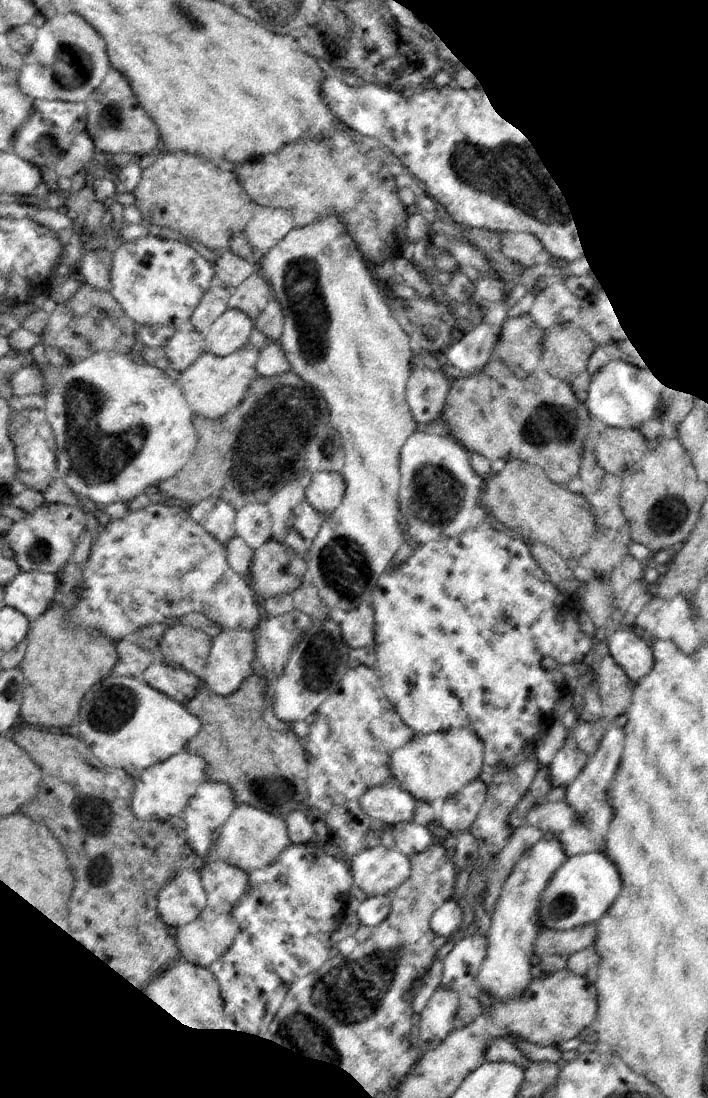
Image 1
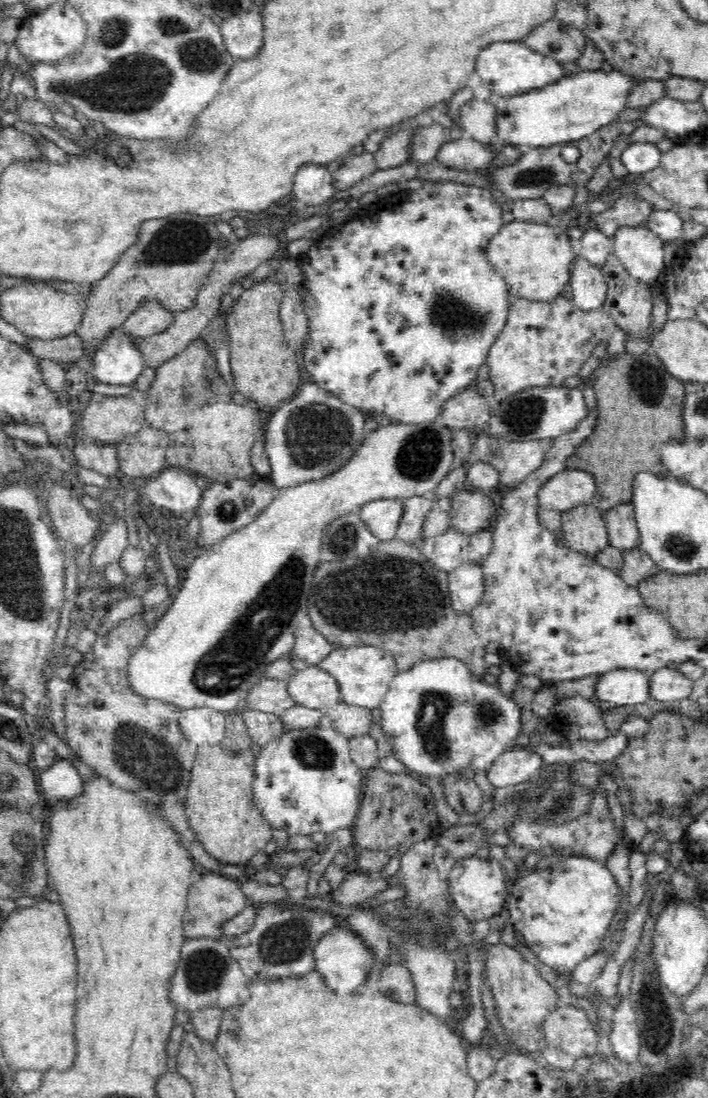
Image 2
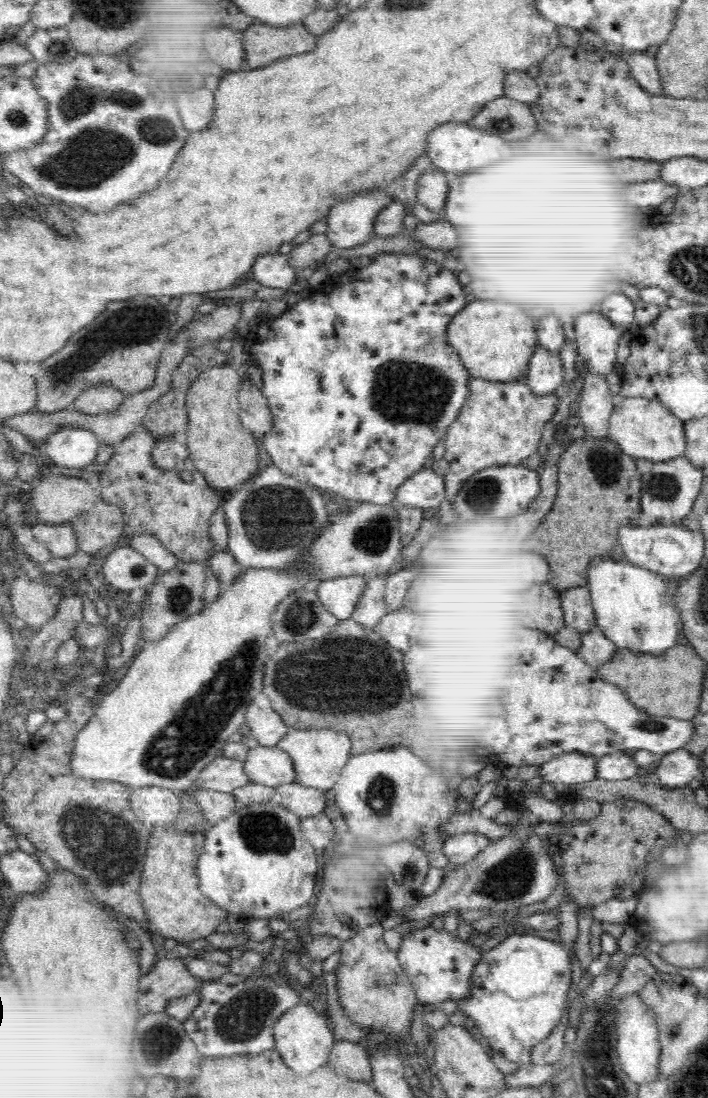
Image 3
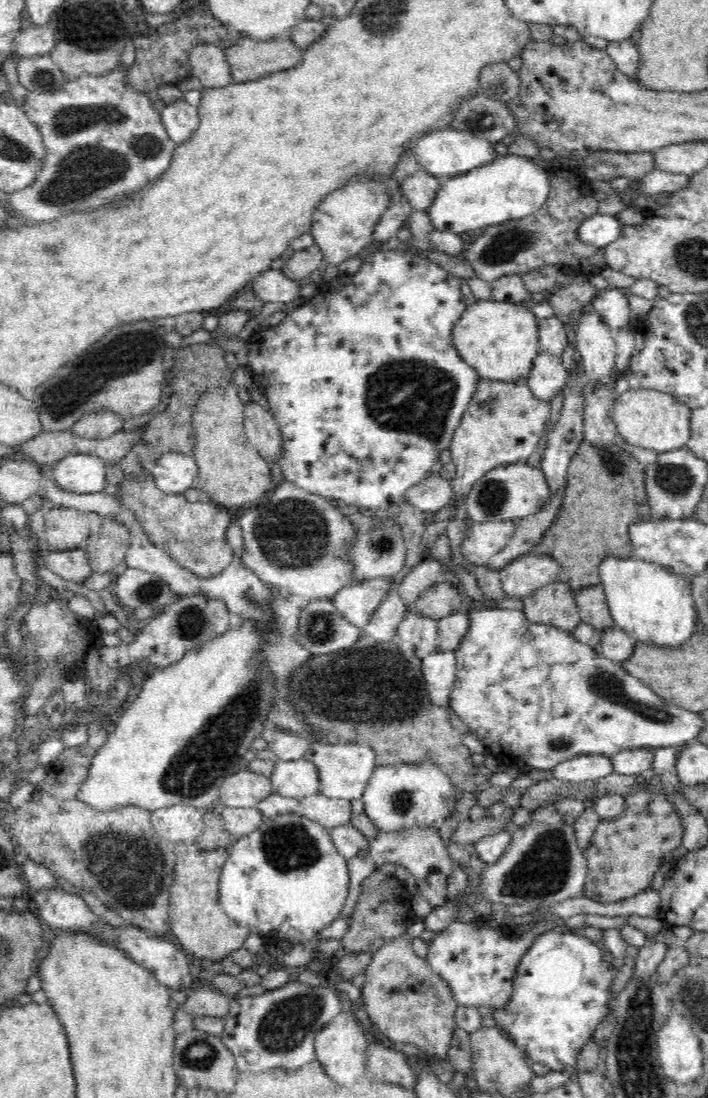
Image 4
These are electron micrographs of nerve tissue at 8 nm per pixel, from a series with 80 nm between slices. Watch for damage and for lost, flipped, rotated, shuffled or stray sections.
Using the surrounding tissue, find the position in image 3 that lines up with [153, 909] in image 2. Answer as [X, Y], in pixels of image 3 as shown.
[105, 990]

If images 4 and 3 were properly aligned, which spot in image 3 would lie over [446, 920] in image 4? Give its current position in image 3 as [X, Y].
[416, 914]

